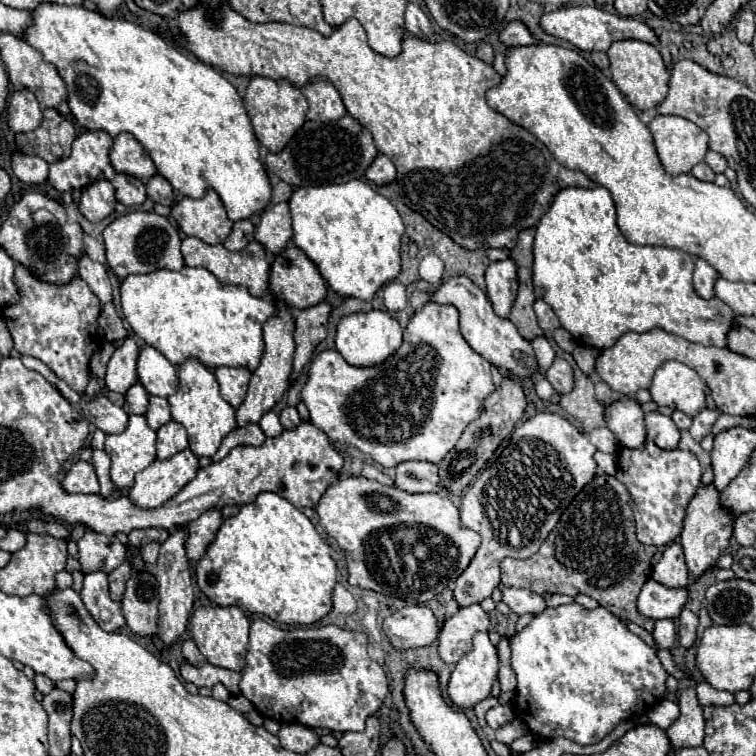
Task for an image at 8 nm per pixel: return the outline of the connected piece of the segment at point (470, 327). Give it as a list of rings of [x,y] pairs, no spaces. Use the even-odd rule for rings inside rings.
[[[466,276],[448,278],[442,284],[442,288],[432,294],[432,300],[438,304],[452,304],[458,308],[462,336],[470,344],[470,348],[476,350],[484,360],[488,360],[500,370],[508,370],[516,378],[532,378],[534,374],[538,374],[538,362],[530,342],[520,336],[518,328],[510,320],[494,314],[486,294],[478,286],[474,286],[474,282],[470,282]]]

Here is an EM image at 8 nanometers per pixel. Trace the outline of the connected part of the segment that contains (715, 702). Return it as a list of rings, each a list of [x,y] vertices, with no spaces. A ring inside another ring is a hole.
[[[700,682],[696,686],[696,694],[698,694],[698,702],[702,706],[722,706],[722,704],[728,706],[728,704],[734,702],[734,694],[732,692],[716,690],[708,682]]]

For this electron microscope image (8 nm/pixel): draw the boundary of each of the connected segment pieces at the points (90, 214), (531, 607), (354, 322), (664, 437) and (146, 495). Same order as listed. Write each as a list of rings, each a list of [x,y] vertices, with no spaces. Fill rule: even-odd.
[[[98,180],[82,190],[80,196],[80,212],[90,220],[90,222],[100,222],[102,218],[110,216],[116,206],[116,196],[114,188],[108,180]]]
[[[506,588],[502,600],[508,604],[508,608],[516,614],[526,612],[542,612],[546,608],[546,602],[540,594],[526,590],[526,588]]]
[[[382,310],[348,314],[338,322],[336,328],[336,348],[344,356],[344,360],[350,362],[352,366],[374,366],[378,362],[384,362],[390,354],[394,354],[400,348],[400,344],[402,344],[402,326],[398,324],[396,318]]]
[[[658,412],[646,414],[646,432],[648,438],[662,450],[674,450],[680,442],[680,430],[674,426],[670,416],[662,416]]]
[[[186,448],[172,458],[154,460],[136,474],[136,482],[128,498],[140,508],[158,508],[174,498],[190,478],[198,472],[198,458]]]

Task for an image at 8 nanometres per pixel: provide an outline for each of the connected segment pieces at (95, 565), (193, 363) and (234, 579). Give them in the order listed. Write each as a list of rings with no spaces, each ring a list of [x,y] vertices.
[[[86,530],[86,534],[78,540],[78,562],[80,572],[106,572],[110,574],[126,560],[126,546],[116,536],[96,534],[94,530]]]
[[[190,358],[178,368],[180,376],[180,388],[176,394],[168,398],[172,406],[172,418],[182,424],[188,432],[190,450],[196,456],[214,456],[220,442],[236,428],[234,420],[234,408],[220,396],[218,382],[210,368],[206,368],[202,362]]]
[[[262,492],[254,504],[242,506],[234,518],[224,520],[214,542],[196,564],[196,576],[200,590],[220,606],[242,606],[248,612],[264,614],[282,624],[310,626],[332,610],[332,590],[338,570],[330,556],[330,546],[316,532],[314,524],[286,498],[274,492]]]

